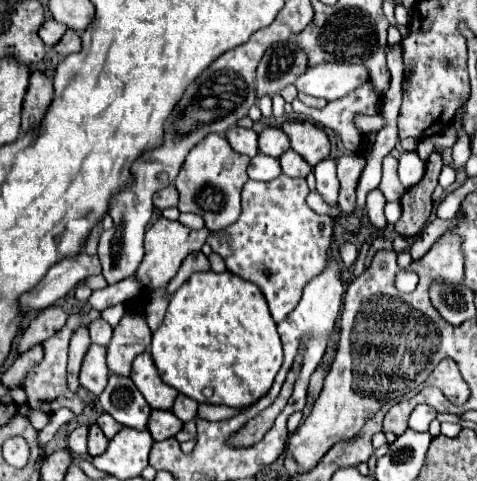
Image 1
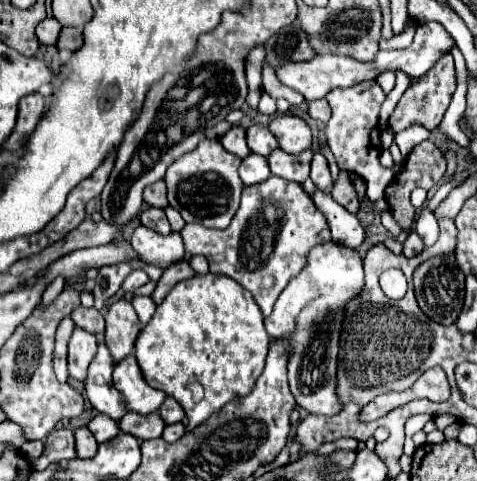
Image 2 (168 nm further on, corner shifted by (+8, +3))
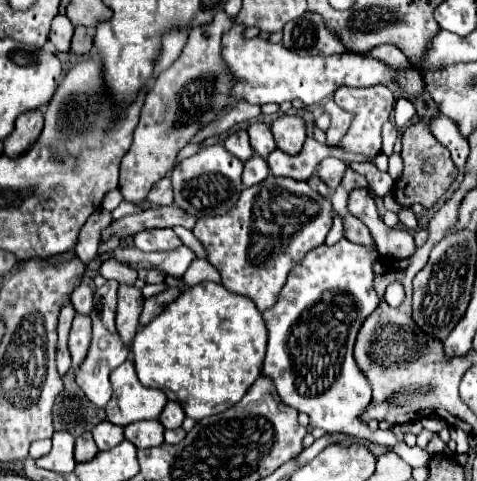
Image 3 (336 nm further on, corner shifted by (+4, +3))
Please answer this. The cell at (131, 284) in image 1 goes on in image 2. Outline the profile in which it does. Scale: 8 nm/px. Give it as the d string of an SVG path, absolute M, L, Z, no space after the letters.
M134 269L128 277L126 277L126 281L124 281L124 285L122 285L122 289L128 293L128 291L136 291L138 287L142 287L144 283L148 283L150 279L148 279L148 275L146 275L146 271L144 269Z

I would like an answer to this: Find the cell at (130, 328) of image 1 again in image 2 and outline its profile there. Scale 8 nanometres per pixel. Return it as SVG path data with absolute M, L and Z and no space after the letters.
M118 299L114 301L106 315L106 345L114 357L114 363L122 361L130 353L134 353L134 341L142 329L142 323L130 301Z

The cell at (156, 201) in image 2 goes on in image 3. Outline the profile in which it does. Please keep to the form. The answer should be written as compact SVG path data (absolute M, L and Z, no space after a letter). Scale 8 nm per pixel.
M168 177L160 179L152 187L152 191L148 193L148 203L150 205L172 205L172 185Z

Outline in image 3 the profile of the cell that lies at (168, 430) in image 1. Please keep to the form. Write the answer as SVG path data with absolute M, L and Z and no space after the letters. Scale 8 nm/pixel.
M136 421L124 427L124 437L138 449L158 447L164 443L164 425L160 425L160 421Z

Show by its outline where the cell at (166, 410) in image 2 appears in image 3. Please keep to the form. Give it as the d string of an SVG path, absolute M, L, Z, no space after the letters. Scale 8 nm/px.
M168 401L164 411L160 413L160 423L166 427L166 429L176 429L182 425L184 421L184 411L180 409L180 405L176 401Z

